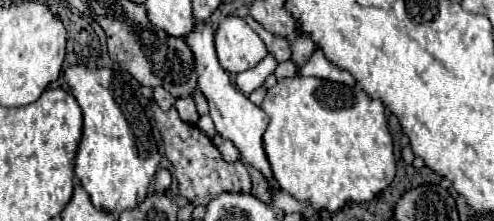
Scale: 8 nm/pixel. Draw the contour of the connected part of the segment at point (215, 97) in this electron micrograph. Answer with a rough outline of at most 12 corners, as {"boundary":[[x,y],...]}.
{"boundary":[[196,25],[186,43],[216,133],[278,189],[262,147],[266,113],[232,87],[214,35]]}

